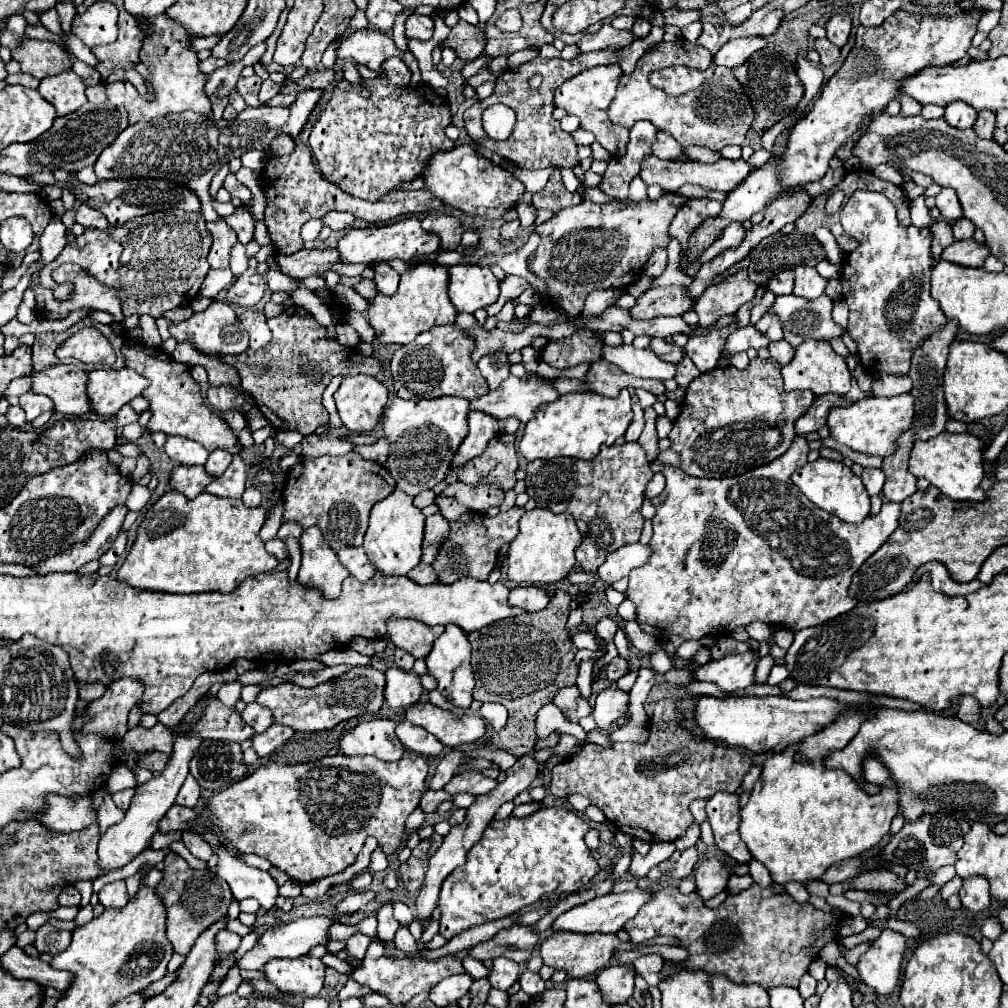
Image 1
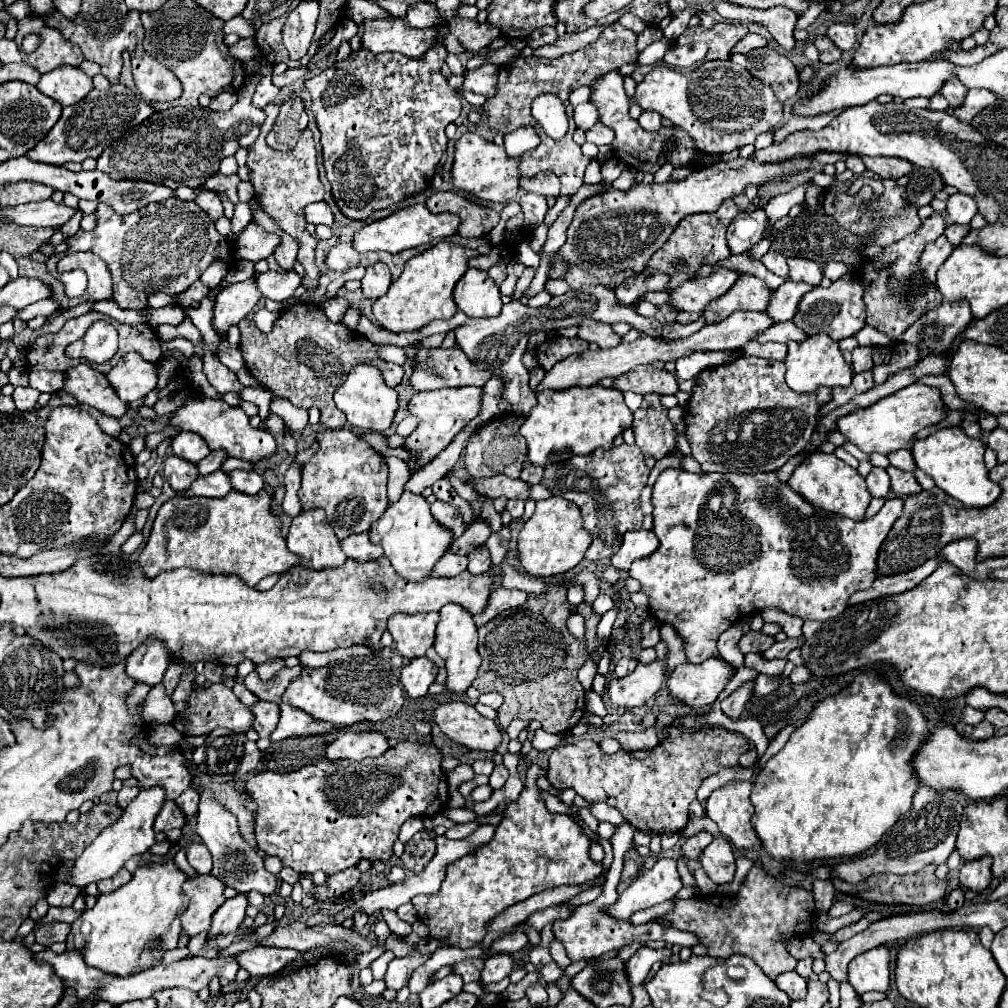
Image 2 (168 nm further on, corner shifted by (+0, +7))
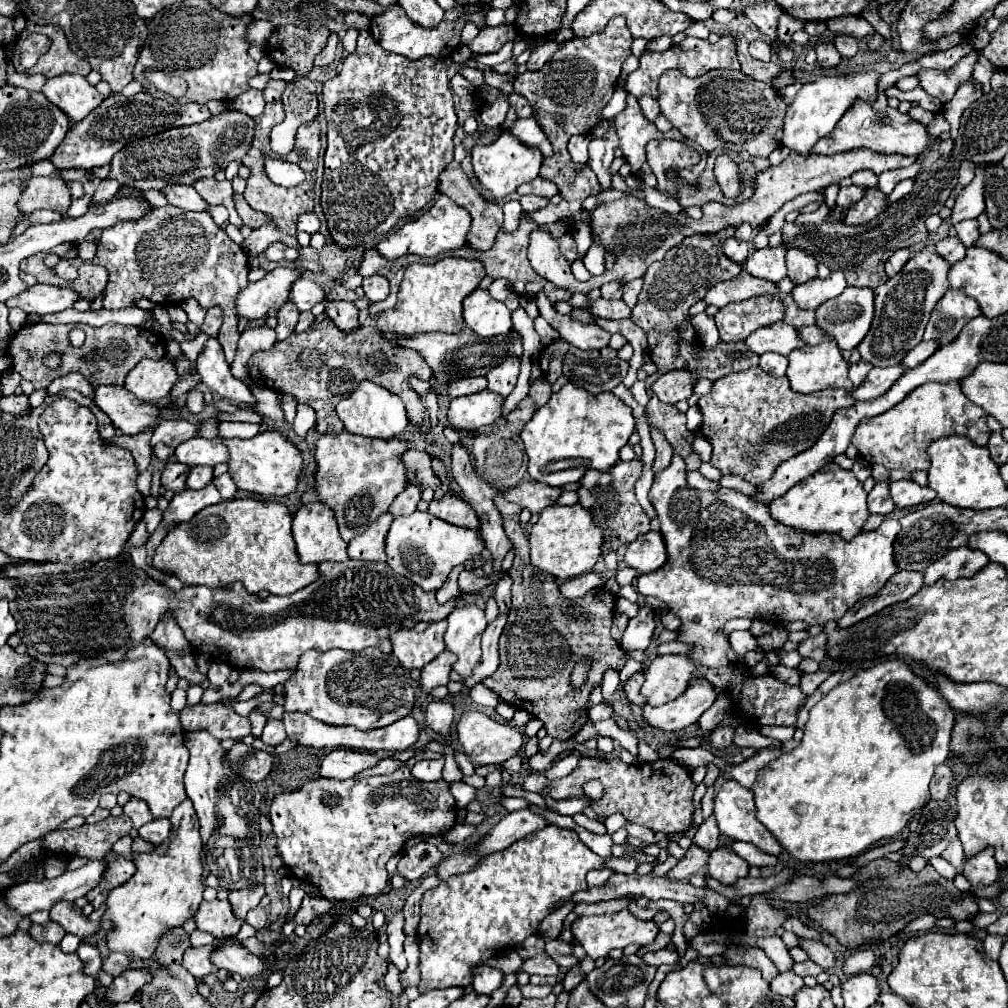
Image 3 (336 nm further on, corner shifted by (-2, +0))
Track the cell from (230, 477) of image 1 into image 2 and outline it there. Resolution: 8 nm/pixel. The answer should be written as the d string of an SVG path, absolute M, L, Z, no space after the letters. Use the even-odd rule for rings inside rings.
M215 470L209 476L199 476L189 490L183 492L183 496L207 496L207 498L223 498L227 492L233 490L231 478L223 470Z

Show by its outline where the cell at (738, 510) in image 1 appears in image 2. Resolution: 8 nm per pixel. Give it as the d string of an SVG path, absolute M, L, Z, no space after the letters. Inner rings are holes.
M667 468L667 470L663 470L659 474L659 478L657 478L657 482L653 486L653 506L655 506L655 510L653 510L653 520L655 520L653 532L659 538L659 548L651 556L635 560L631 564L629 576L639 580L641 590L649 596L651 616L655 620L659 620L661 624L671 624L683 636L687 658L689 658L689 662L697 664L697 662L703 662L705 658L719 656L719 652L715 650L715 642L717 642L717 636L721 632L725 632L739 618L749 616L753 612L761 612L763 608L773 606L773 608L779 608L779 610L783 610L783 612L787 612L791 616L797 616L801 620L829 620L829 618L839 616L847 608L851 594L857 592L857 590L869 588L873 584L873 580L877 578L877 574L875 574L877 550L879 550L881 542L885 540L885 536L889 534L893 522L901 516L903 500L899 496L891 496L891 498L885 500L883 508L873 518L865 518L861 522L855 522L855 520L849 520L845 516L837 516L833 512L815 508L801 494L797 494L789 486L789 482L781 482L779 476L777 476L777 470L775 472L757 472L757 474L733 474L733 472L731 474L721 474L721 472L715 472L715 474L691 474L691 472L685 472L685 470Z

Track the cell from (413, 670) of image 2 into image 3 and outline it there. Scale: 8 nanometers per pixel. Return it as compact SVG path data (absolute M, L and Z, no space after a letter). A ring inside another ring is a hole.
M443 651L435 661L431 661L429 665L425 665L421 669L421 689L423 691L429 691L437 685L447 685L449 683L449 673L451 673L451 667L453 663L457 661L457 657L449 651Z

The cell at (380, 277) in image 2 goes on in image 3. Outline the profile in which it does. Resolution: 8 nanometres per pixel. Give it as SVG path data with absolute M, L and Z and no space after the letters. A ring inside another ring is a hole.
M379 275L365 277L361 287L363 287L363 291L365 291L365 297L367 297L371 303L383 301L383 299L387 299L387 295L389 295L389 281L387 281L385 277L379 277Z

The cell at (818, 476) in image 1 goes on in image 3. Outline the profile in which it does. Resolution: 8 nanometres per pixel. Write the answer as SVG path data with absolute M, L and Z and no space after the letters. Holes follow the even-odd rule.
M827 463L815 475L797 483L783 497L771 501L767 507L771 517L787 527L809 535L835 533L841 535L841 539L845 541L851 541L855 535L859 535L863 523L869 517L867 493L861 481L853 475L853 471L841 469L837 463Z

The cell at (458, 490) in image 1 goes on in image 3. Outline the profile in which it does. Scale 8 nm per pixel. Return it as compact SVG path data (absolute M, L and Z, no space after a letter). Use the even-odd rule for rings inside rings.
M533 481L533 483L523 483L519 487L505 491L503 497L507 497L507 501L513 501L513 503L529 509L531 513L539 513L543 507L553 505L561 493L563 493L561 487L551 487L547 483Z

